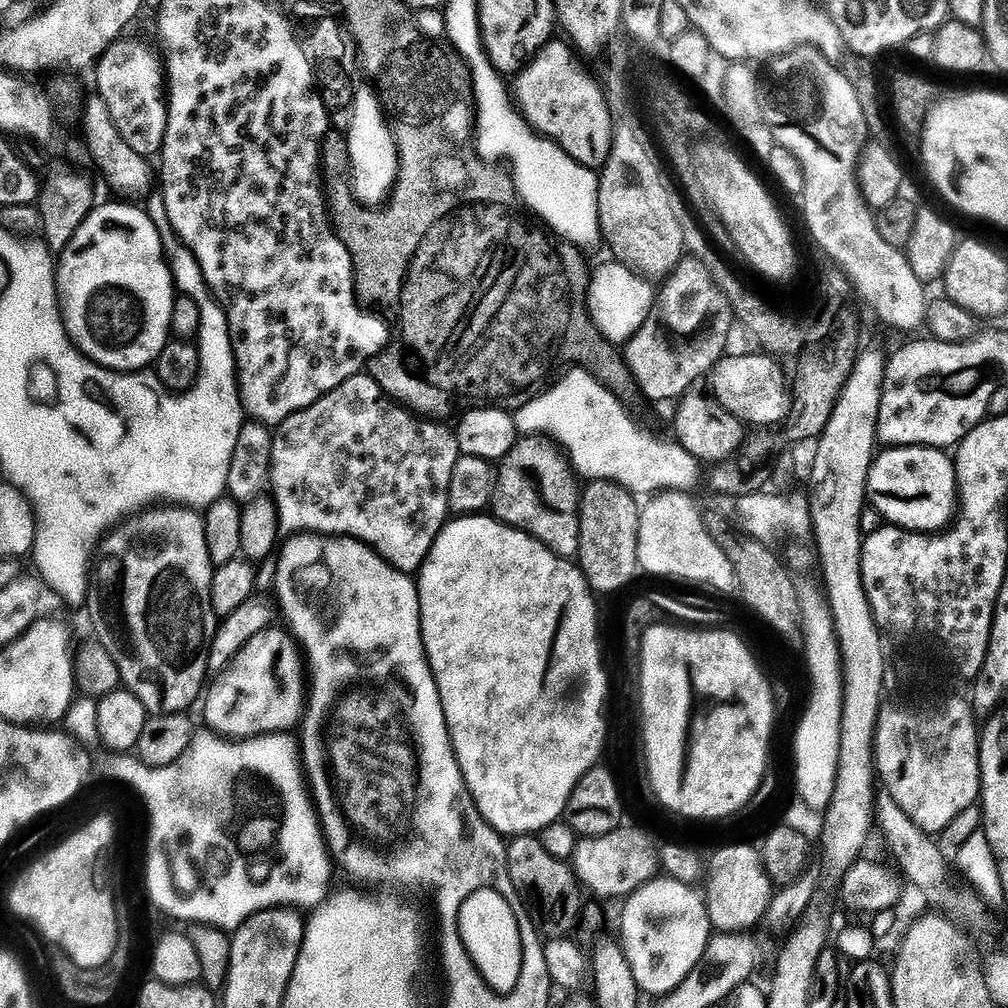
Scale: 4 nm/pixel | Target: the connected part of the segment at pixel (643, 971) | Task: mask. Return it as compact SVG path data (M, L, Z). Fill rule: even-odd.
M663 879L650 881L633 894L632 901L624 908L618 938L637 986L651 998L675 990L699 966L714 936L705 897L682 879Z

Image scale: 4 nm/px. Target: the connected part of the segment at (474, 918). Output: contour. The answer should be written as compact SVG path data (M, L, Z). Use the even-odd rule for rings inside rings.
M484 888L468 897L462 906L459 924L464 928L462 943L488 985L517 983L523 962L518 915L501 891Z

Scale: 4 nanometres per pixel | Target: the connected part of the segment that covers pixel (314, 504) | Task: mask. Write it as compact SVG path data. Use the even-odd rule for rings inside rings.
M371 374L352 376L342 386L333 392L327 392L318 402L311 404L306 410L294 414L289 420L279 425L278 435L273 442L273 456L271 464L270 488L276 491L274 501L279 516L280 531L284 534L319 534L321 536L342 536L359 540L368 545L372 551L388 564L392 564L400 572L409 574L419 573L420 567L426 562L438 534L450 519L448 495L450 494L450 480L453 477L455 463L462 455L460 443L456 440L456 433L444 422L433 422L428 418L421 418L409 409L401 406L385 390Z

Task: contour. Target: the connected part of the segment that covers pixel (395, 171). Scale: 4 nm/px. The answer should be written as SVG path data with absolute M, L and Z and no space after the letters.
M359 97L354 104L355 110L357 109L360 113L357 114L354 122L350 126L350 130L346 132L346 137L347 137L347 147L348 147L348 153L350 155L350 162L351 162L351 177L353 178L355 182L355 188L354 191L360 198L361 202L366 203L370 206L378 206L378 203L380 203L388 194L388 192L391 190L392 186L396 186L399 175L401 173L401 161L400 161L400 146L399 143L397 142L395 138L395 133L393 131L393 127L391 125L388 125L386 123L386 116L385 113L383 112L383 109L381 107L378 107L378 102L375 97L372 98L362 98Z

